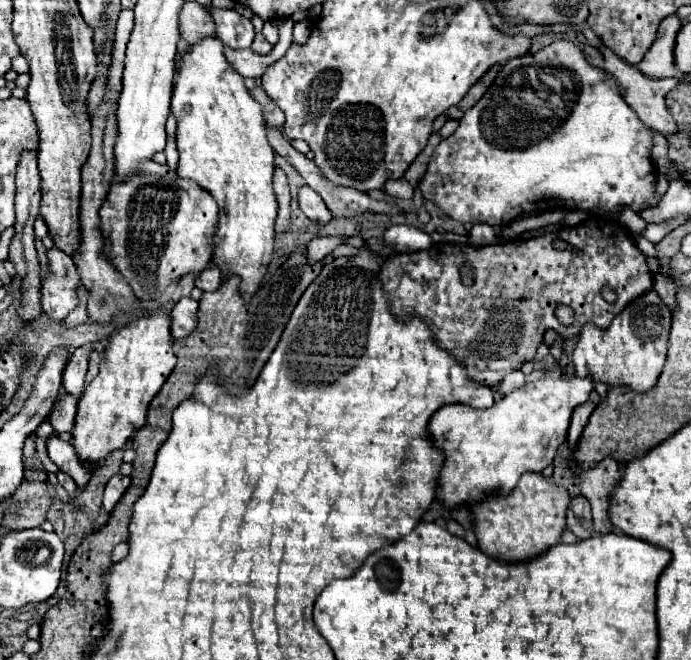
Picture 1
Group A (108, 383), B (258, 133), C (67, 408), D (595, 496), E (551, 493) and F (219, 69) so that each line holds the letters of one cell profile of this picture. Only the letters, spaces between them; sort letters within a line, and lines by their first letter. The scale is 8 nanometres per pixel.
A
B F
C
D
E

